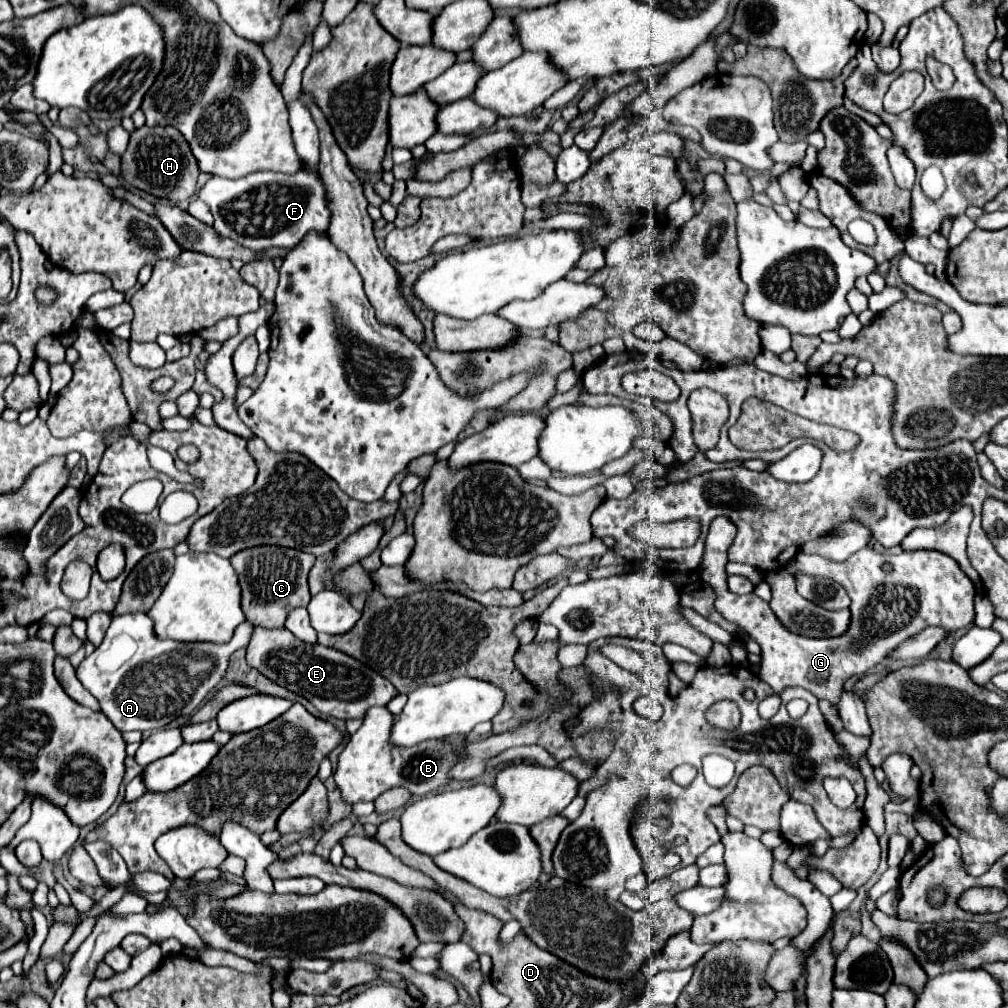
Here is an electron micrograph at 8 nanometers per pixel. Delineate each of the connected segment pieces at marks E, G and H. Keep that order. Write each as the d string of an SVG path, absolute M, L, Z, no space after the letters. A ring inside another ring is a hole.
M255 627L247 645L247 663L273 683L311 701L321 713L339 719L361 719L369 707L387 705L397 695L393 683L371 667L337 649L301 643L287 629Z
M717 517L705 539L705 555L701 559L701 579L713 587L717 593L715 609L731 623L739 625L761 645L763 667L759 667L757 677L765 681L775 693L785 687L803 687L811 691L815 697L823 695L823 699L837 705L839 695L843 691L843 683L853 675L865 675L877 663L881 663L889 651L893 651L907 637L921 633L927 625L939 625L947 631L957 631L975 621L975 587L969 577L961 571L955 559L941 551L903 551L901 555L881 555L871 547L865 547L853 553L849 559L841 563L833 563L821 555L805 555L797 553L787 569L791 573L805 571L809 575L821 575L835 579L845 587L851 597L851 625L847 635L837 639L811 639L791 633L779 619L773 619L773 611L769 603L757 595L733 595L727 589L727 549L735 539L735 525ZM883 565L891 565L891 571L885 571Z
M141 127L135 129L127 151L121 157L121 177L135 189L153 197L167 199L173 205L185 205L195 195L199 177L197 159L189 149L189 143L175 127Z

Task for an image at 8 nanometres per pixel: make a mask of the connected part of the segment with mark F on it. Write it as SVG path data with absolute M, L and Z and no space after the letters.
M255 171L241 179L211 177L199 191L215 217L215 231L253 251L269 247L295 247L305 233L327 233L331 211L319 173L299 171L295 175Z

